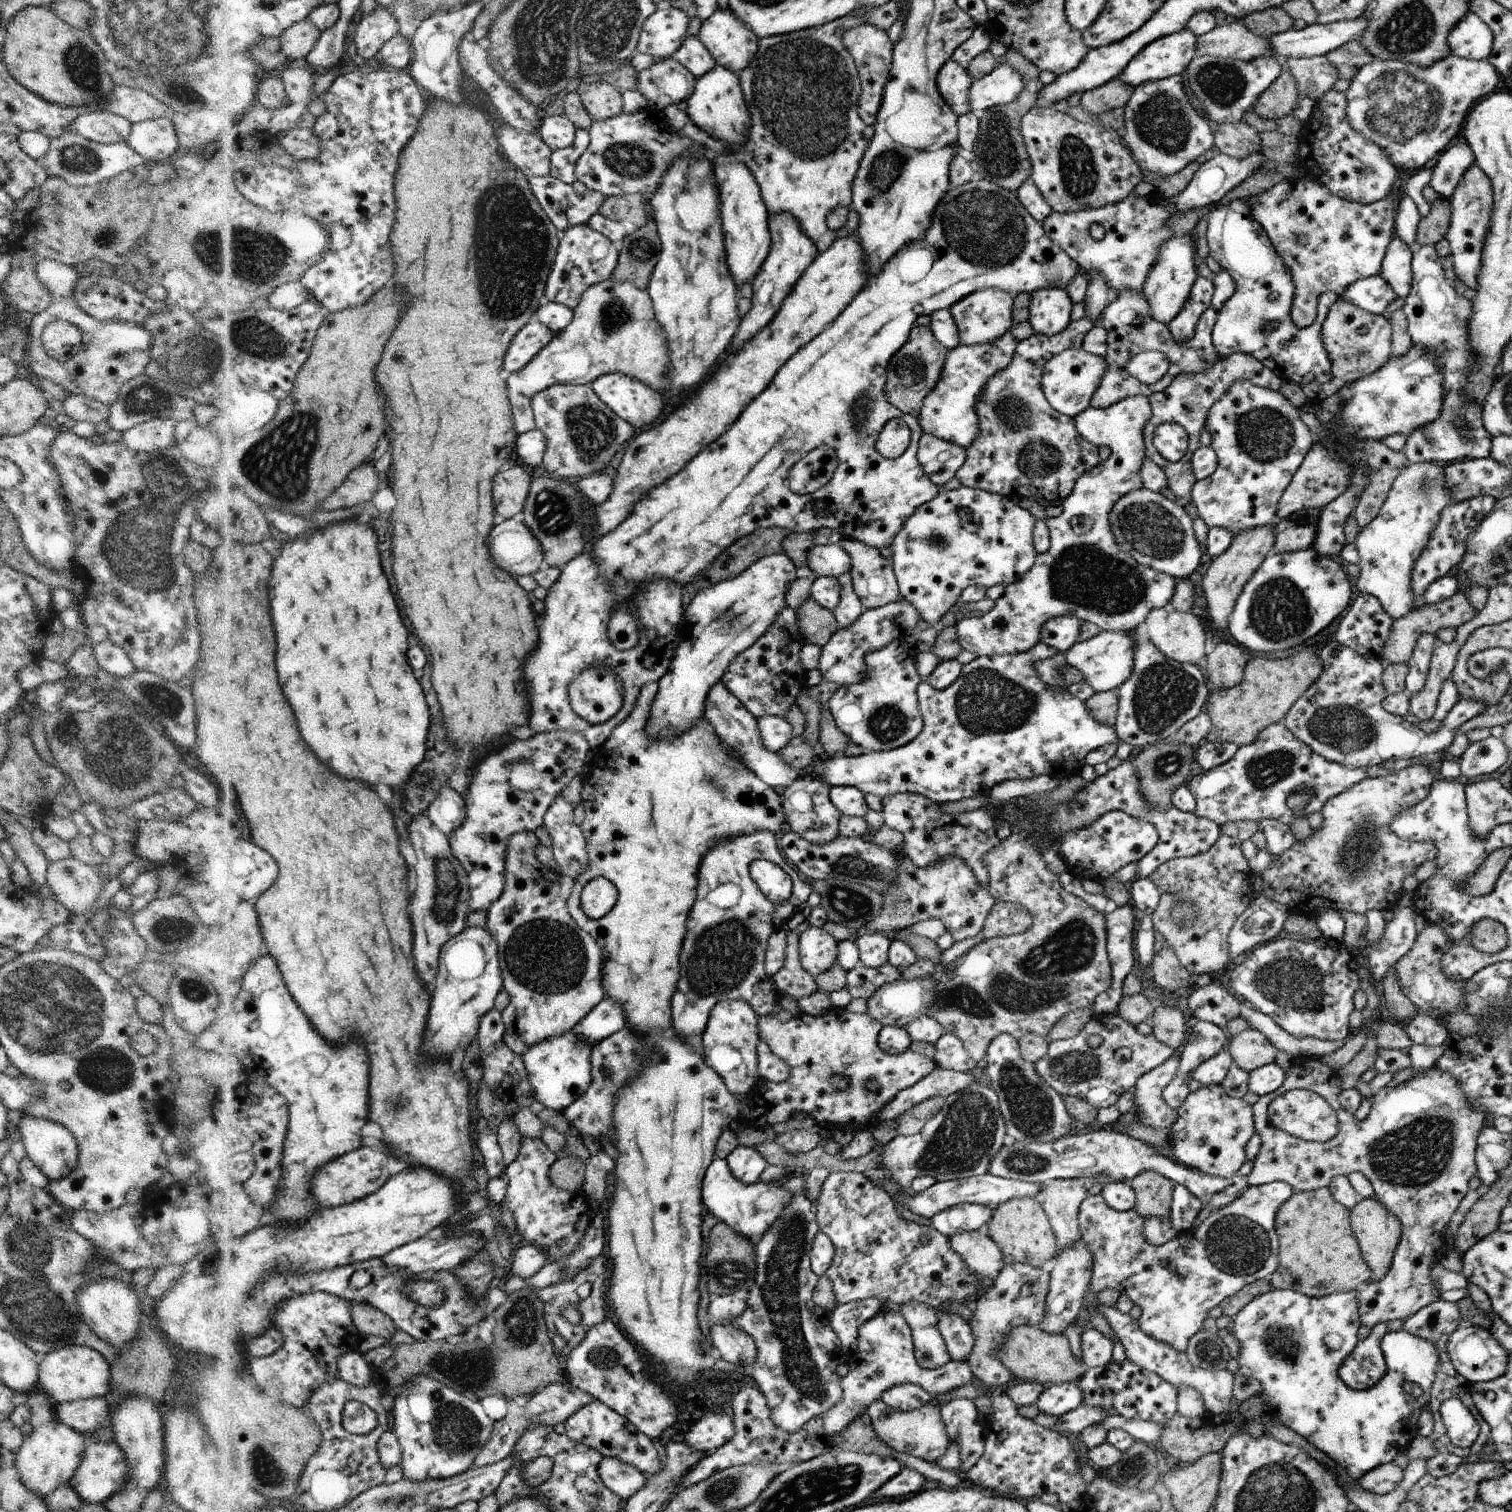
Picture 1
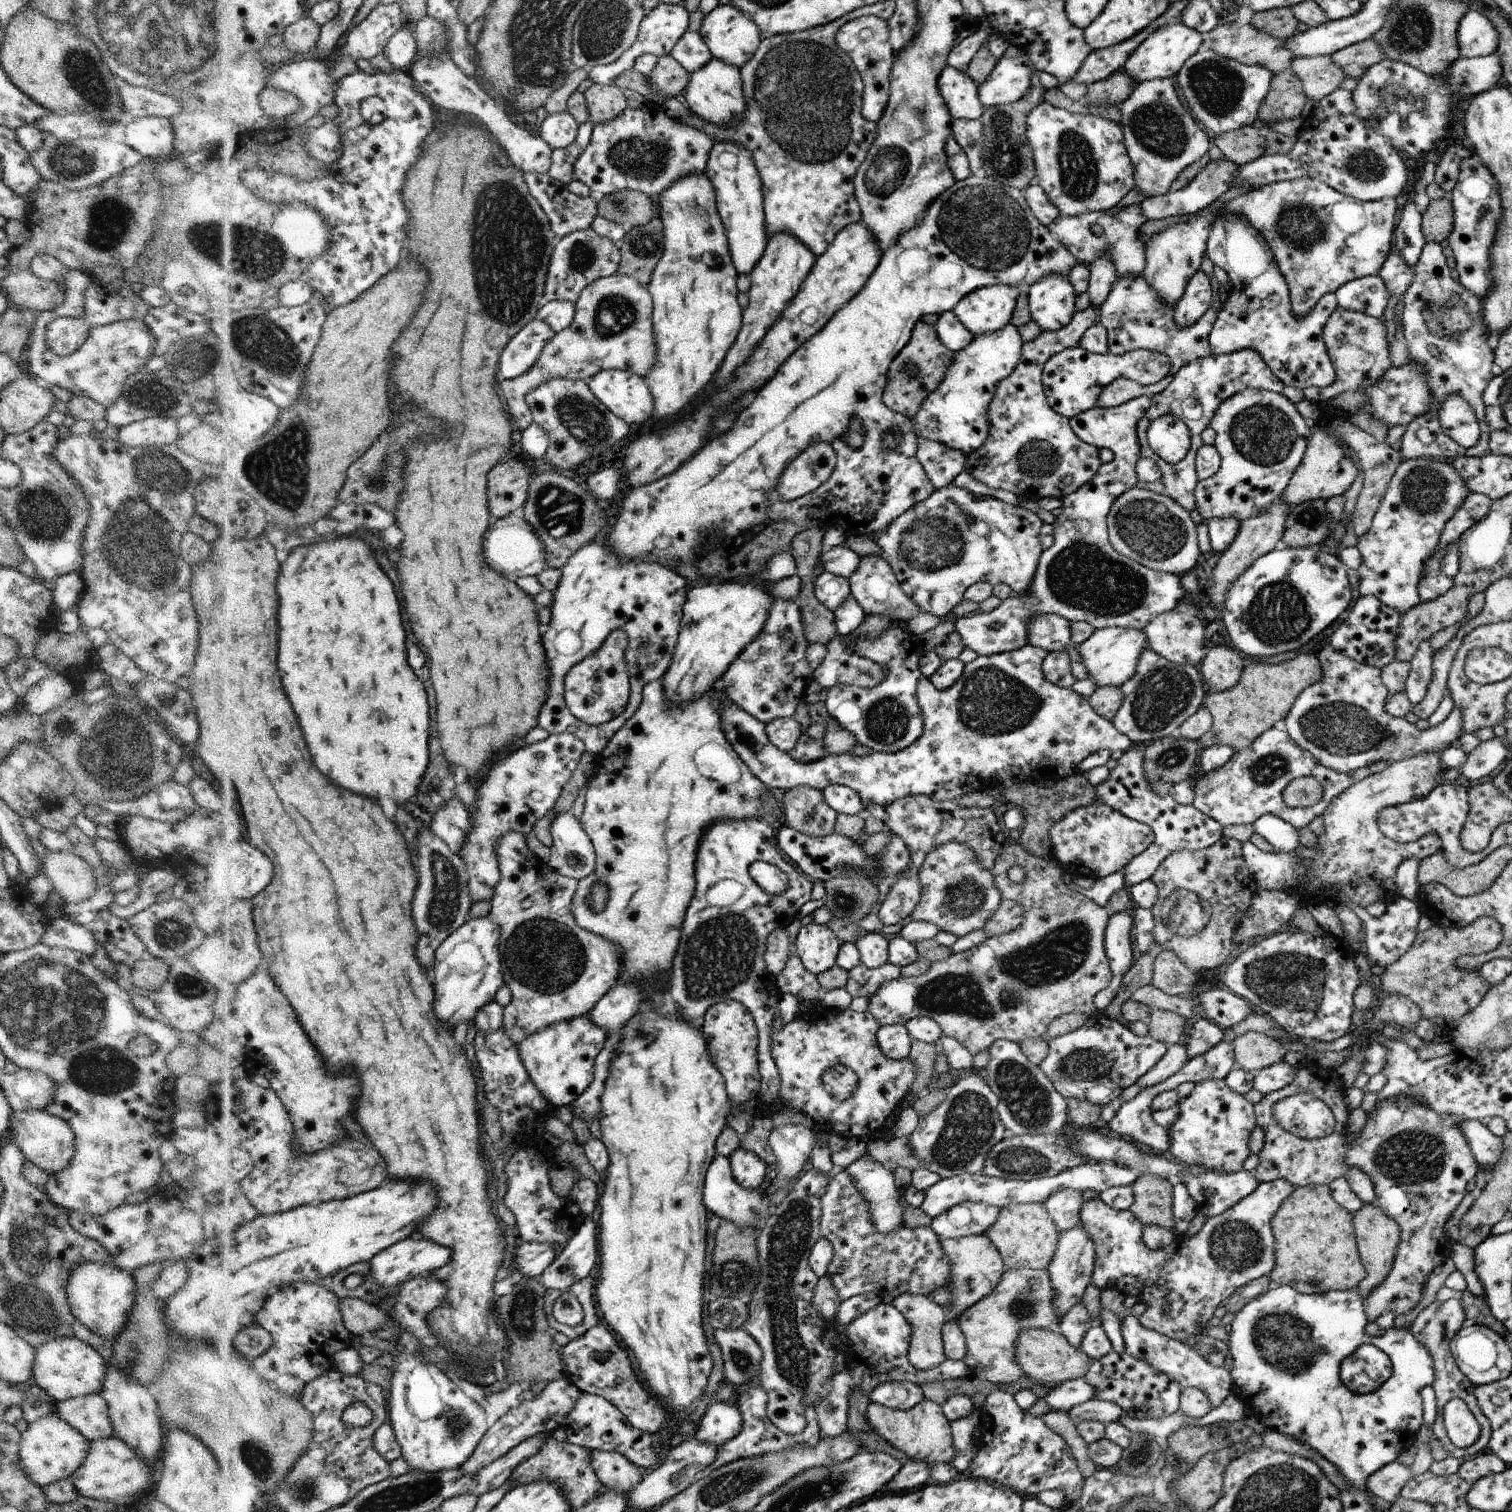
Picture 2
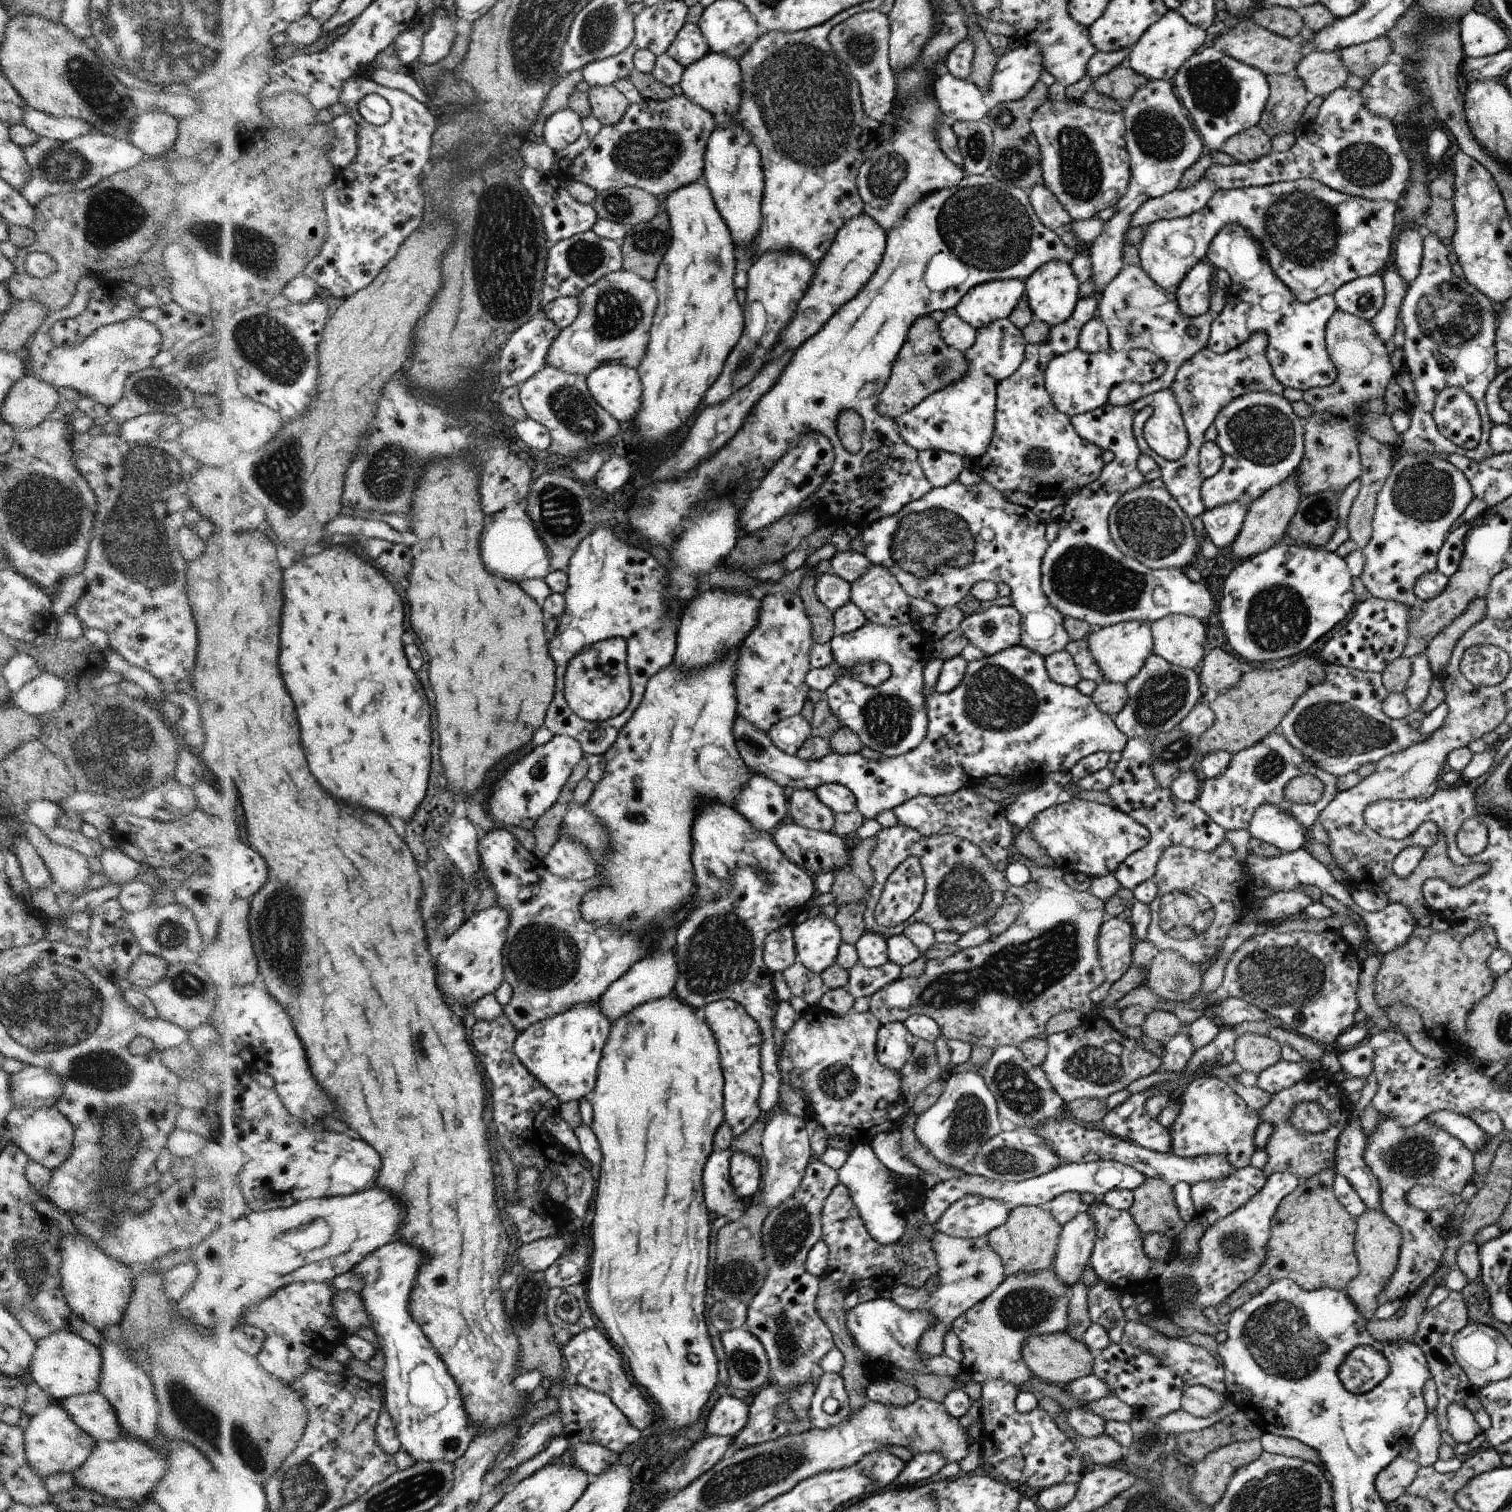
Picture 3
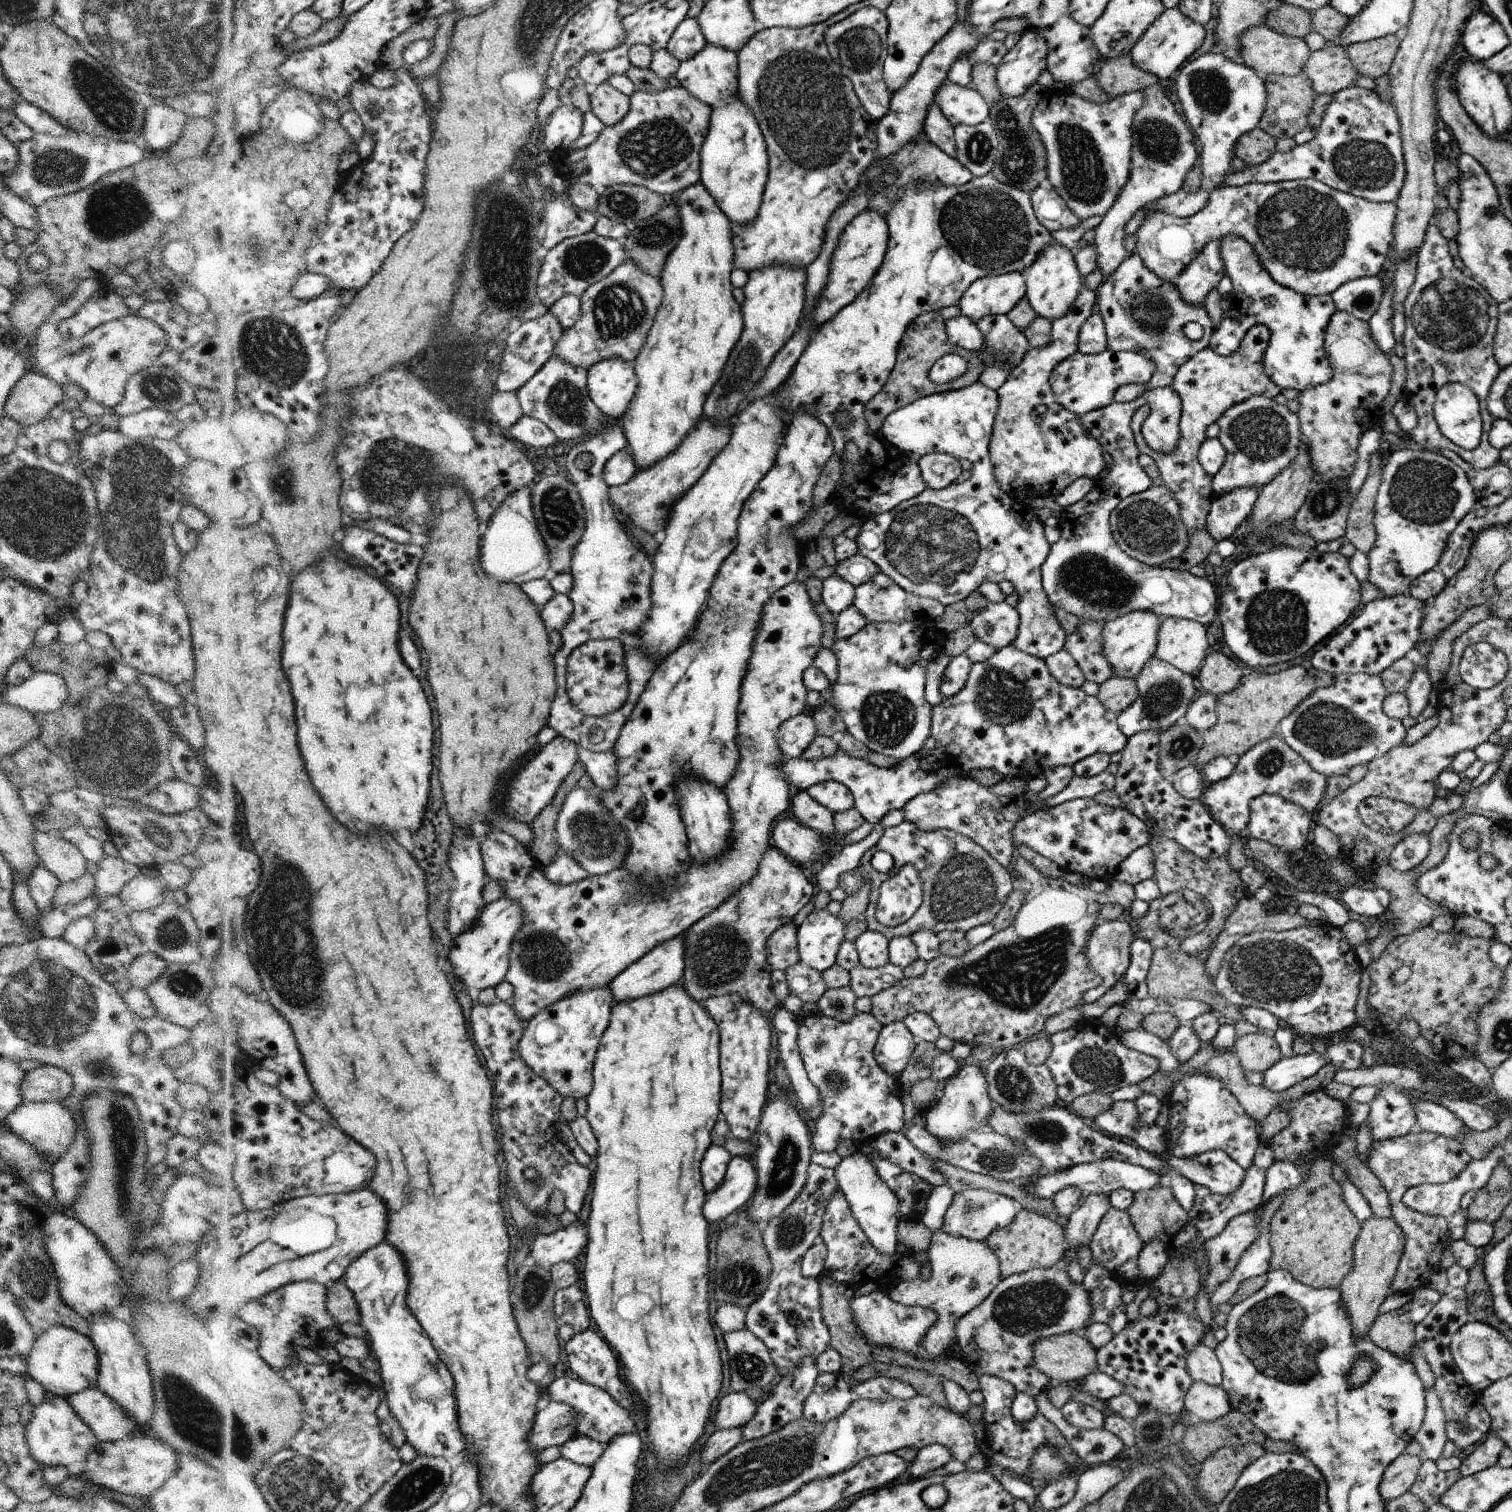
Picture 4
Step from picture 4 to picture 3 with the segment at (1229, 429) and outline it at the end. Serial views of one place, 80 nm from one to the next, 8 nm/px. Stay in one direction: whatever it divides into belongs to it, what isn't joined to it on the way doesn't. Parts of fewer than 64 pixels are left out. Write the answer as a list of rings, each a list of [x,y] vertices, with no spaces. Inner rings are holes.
[[[1254,392],[1234,398],[1222,408],[1213,425],[1217,430],[1215,443],[1225,456],[1221,470],[1207,478],[1201,486],[1206,511],[1228,502],[1250,506],[1266,490],[1285,482],[1304,461],[1305,426],[1283,395]]]

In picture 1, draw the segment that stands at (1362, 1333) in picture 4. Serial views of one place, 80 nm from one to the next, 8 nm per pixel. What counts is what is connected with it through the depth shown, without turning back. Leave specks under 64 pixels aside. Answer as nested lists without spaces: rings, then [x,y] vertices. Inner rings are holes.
[[[1374,1197],[1360,1198],[1351,1208],[1351,1226],[1353,1233],[1360,1243],[1361,1253],[1364,1255],[1372,1268],[1373,1276],[1370,1283],[1375,1284],[1383,1278],[1389,1269],[1392,1268],[1394,1256],[1398,1244],[1400,1244],[1401,1234],[1404,1232],[1401,1219],[1394,1215],[1379,1199]]]

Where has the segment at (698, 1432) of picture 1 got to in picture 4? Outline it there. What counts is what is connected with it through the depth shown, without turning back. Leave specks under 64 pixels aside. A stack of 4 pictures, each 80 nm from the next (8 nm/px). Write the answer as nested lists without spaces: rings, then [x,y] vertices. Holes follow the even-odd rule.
[[[742,1391],[728,1394],[718,1402],[716,1428],[725,1430],[744,1427],[756,1412],[756,1402]]]

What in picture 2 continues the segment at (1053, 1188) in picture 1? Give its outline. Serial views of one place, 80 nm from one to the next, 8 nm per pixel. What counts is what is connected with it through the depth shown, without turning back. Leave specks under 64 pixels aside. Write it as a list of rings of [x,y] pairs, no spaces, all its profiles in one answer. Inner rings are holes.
[[[1064,1187],[1043,1202],[1052,1216],[1060,1233],[1073,1229],[1079,1222],[1079,1214],[1083,1205],[1082,1191]]]

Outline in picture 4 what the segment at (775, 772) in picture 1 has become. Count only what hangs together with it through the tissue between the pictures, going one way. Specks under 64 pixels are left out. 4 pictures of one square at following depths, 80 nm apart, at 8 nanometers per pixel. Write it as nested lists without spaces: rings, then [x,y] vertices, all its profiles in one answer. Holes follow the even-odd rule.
[[[1013,645],[1000,649],[989,660],[974,663],[969,680],[956,696],[944,697],[942,704],[933,706],[932,733],[922,749],[914,756],[898,762],[892,768],[882,768],[854,758],[841,749],[837,754],[821,760],[785,758],[782,774],[800,791],[820,782],[835,781],[844,784],[853,794],[854,808],[866,822],[876,825],[892,810],[902,809],[922,792],[938,788],[950,778],[965,778],[972,770],[994,770],[1008,777],[1032,779],[1043,774],[1046,768],[1074,766],[1092,754],[1116,754],[1125,749],[1128,739],[1117,726],[1117,715],[1108,710],[1100,699],[1085,694],[1081,688],[1062,685],[1048,671],[1042,658],[1022,652]]]

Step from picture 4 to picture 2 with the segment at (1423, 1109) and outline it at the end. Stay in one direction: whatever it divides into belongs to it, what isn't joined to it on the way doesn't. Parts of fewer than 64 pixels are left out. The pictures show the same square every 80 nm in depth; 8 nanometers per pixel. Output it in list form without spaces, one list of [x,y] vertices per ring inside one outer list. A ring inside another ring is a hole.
[[[1476,1119],[1461,1120],[1459,1125],[1469,1142],[1478,1166],[1482,1171],[1487,1171],[1490,1176],[1497,1162],[1500,1162],[1503,1153],[1503,1137],[1496,1136],[1486,1126],[1486,1122]]]

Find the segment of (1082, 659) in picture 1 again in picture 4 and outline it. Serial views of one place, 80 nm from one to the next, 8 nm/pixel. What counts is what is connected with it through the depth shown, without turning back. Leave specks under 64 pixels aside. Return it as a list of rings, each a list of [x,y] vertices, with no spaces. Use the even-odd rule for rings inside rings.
[[[1148,610],[1128,612],[1114,620],[1105,622],[1105,633],[1102,634],[1102,652],[1110,666],[1114,666],[1114,676],[1135,678],[1150,660],[1156,655],[1158,648],[1158,634],[1161,632],[1162,618]]]

